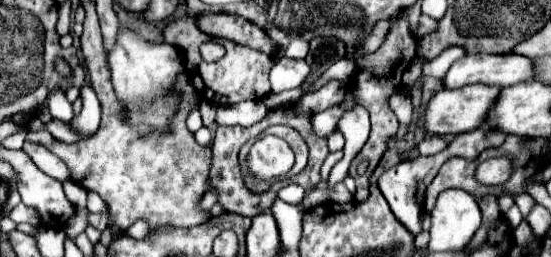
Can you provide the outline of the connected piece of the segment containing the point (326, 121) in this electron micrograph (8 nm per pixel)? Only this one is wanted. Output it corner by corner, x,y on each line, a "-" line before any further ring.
347,91
345,99
343,99
339,105
333,105
333,107
329,107
329,109
325,109
325,111
313,115
311,121
313,121
313,129
315,129
315,133
317,133
319,137
327,137
327,135
331,135
331,133
335,131
335,127
337,127
339,117
341,117
345,111
353,109
355,105
357,105
355,99
353,99
353,97
349,95
349,91

